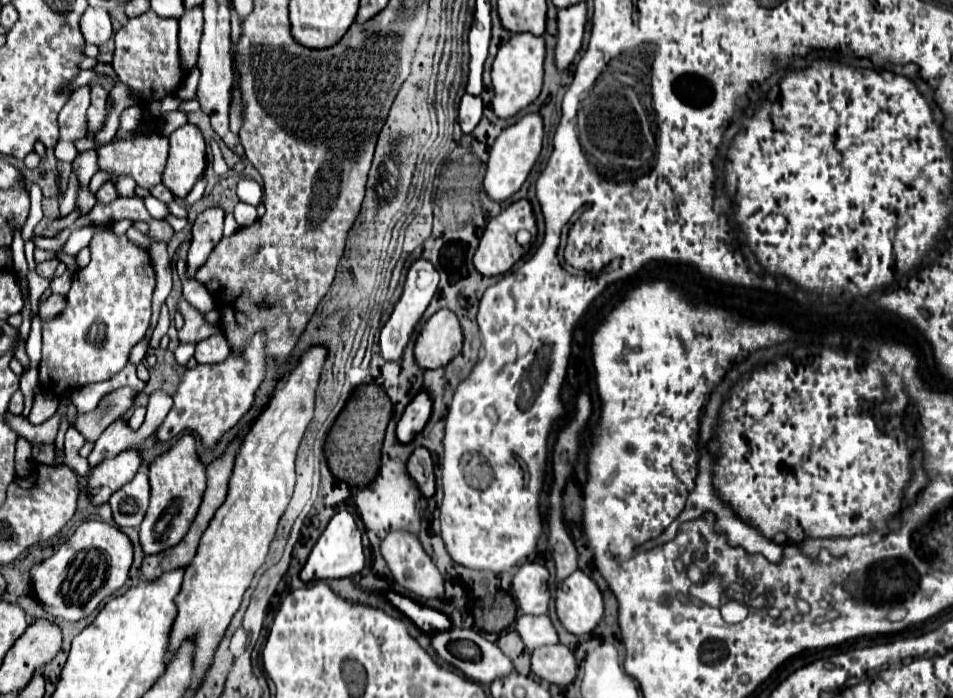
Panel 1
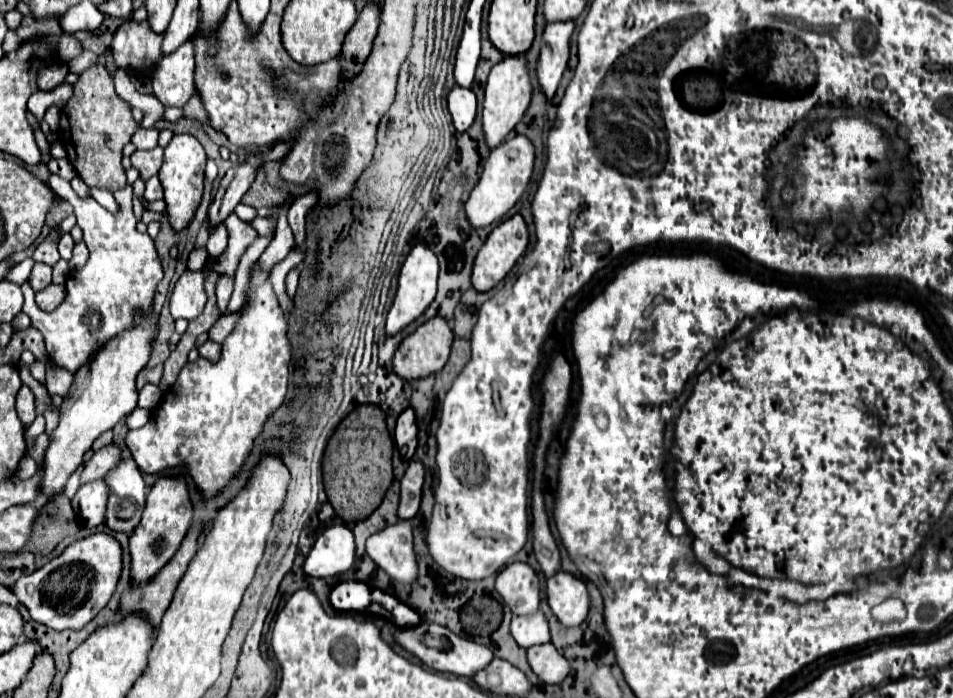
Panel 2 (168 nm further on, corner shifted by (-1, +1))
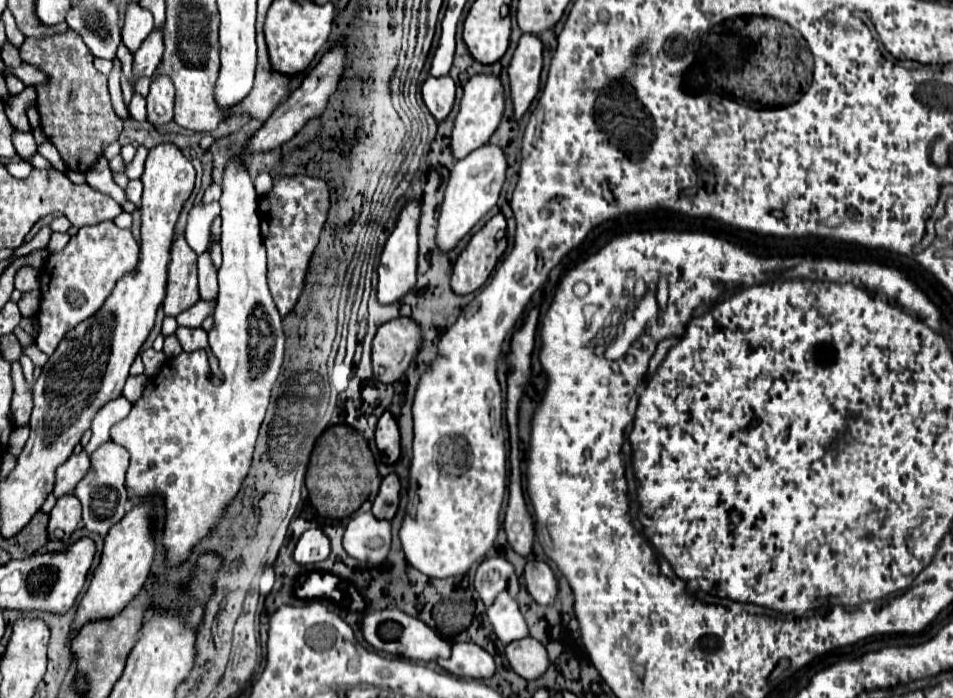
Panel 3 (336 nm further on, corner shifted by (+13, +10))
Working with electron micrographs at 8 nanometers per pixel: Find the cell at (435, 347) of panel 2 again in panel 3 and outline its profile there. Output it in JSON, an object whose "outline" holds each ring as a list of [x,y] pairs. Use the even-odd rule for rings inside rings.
{"outline":[[[410,317],[384,323],[372,341],[374,377],[382,383],[396,383],[422,349],[422,327]]]}

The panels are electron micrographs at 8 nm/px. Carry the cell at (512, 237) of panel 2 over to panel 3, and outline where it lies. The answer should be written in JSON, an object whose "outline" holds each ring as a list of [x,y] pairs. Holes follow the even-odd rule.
{"outline":[[[498,213],[472,235],[466,249],[458,255],[452,273],[452,289],[458,295],[468,295],[482,287],[506,251],[506,245],[506,219]]]}

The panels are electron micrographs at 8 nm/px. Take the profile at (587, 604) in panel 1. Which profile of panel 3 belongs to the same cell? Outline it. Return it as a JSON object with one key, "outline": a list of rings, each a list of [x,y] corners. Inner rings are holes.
{"outline":[[[528,561],[526,563],[526,589],[542,607],[552,605],[558,597],[558,581],[546,561]]]}

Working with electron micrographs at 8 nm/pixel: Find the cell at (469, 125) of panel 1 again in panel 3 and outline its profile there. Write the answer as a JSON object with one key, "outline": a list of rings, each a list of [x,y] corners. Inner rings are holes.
{"outline":[[[426,77],[422,85],[422,99],[430,113],[436,117],[436,121],[444,121],[454,105],[454,93],[456,83],[452,77]]]}

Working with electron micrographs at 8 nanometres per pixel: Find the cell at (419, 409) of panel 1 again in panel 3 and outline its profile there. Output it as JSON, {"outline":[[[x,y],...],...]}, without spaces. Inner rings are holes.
{"outline":[[[386,411],[376,425],[376,445],[386,455],[388,463],[396,463],[400,457],[400,429],[390,411]]]}

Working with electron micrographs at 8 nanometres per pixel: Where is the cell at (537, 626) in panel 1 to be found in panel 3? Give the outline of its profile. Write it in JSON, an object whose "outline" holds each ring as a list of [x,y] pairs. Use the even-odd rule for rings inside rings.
{"outline":[[[500,593],[500,597],[494,601],[492,607],[488,607],[488,619],[494,627],[494,633],[502,643],[518,641],[522,637],[528,637],[528,623],[524,615],[520,613],[518,601],[508,597],[508,593]]]}

